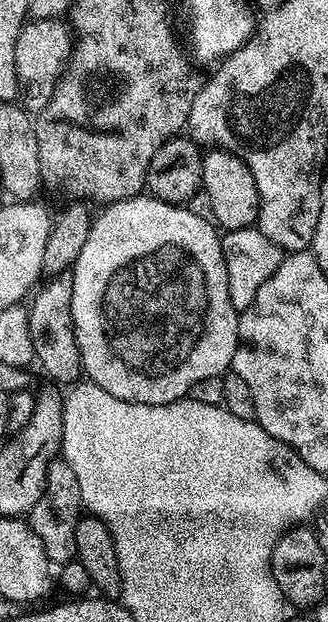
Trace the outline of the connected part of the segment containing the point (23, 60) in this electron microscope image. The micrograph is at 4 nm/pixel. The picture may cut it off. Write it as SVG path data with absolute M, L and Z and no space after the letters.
M59 17L28 20L21 35L17 35L17 75L21 101L28 110L38 111L53 99L59 79L63 76L73 52L73 29Z

